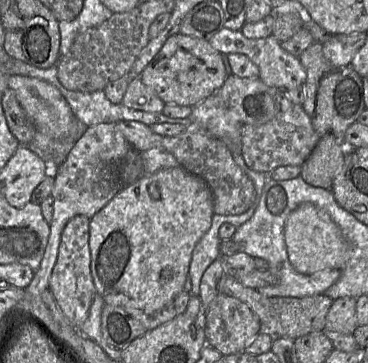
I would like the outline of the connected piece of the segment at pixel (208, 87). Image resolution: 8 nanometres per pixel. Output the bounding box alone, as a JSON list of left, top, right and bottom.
[139,33,227,107]

